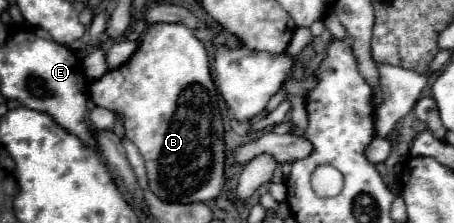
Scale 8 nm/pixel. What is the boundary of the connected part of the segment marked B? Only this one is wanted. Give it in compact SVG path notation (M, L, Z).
M154 24L126 64L90 84L90 98L96 106L122 114L126 138L130 138L144 156L148 186L162 202L192 204L216 200L222 194L226 160L224 124L218 112L218 94L210 76L208 52L190 28L184 24Z

